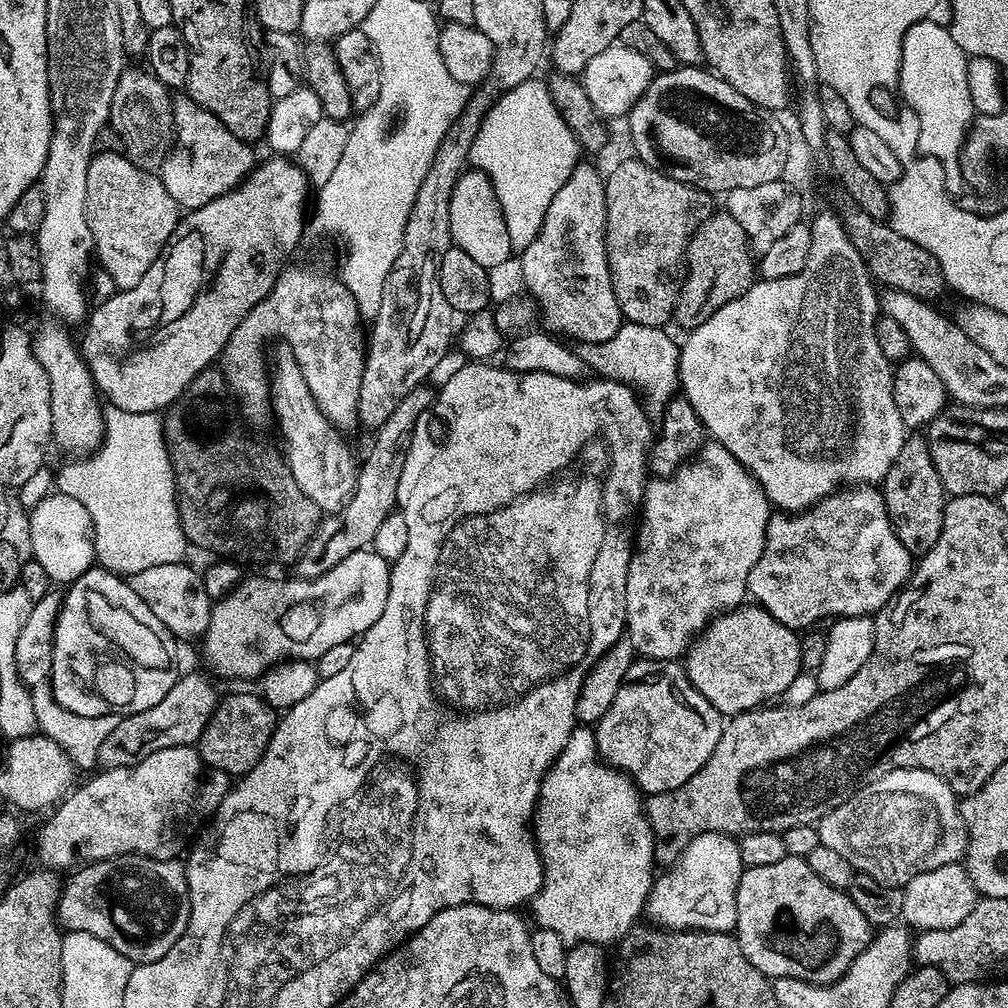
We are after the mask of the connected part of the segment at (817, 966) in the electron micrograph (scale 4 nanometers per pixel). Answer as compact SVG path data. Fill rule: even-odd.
M786 855L782 862L774 862L771 866L754 866L745 868L737 888L737 922L734 929L736 941L742 946L742 954L750 958L750 962L762 975L769 978L789 976L811 984L833 984L866 950L872 941L874 926L854 906L843 888L830 886L822 882L814 870L810 870L807 859L802 856Z

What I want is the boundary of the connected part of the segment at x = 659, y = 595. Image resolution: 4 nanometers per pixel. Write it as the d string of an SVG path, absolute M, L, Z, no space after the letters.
M715 442L705 443L703 448L687 463L681 464L672 476L664 479L652 478L644 485L644 499L638 509L638 527L634 532L634 547L630 566L626 574L626 639L633 644L637 657L645 660L675 660L679 661L687 653L692 641L712 623L716 616L739 608L748 596L748 579L750 570L754 570L754 562L762 558L762 550L766 542L766 526L770 515L770 505L766 494L760 489L760 483L726 450L726 446Z

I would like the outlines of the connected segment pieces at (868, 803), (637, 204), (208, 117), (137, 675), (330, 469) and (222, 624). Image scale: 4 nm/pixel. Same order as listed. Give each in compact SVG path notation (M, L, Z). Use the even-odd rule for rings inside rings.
M921 768L890 770L890 774L878 778L878 782L870 782L864 788L859 788L846 802L842 802L842 806L830 810L830 814L826 814L818 821L818 827L821 844L830 846L830 850L835 850L837 854L842 854L842 858L846 858L846 862L850 862L850 866L856 872L866 874L891 888L903 888L905 884L910 882L910 878L918 878L918 874L926 874L926 870L938 870L938 866L946 866L947 864L959 864L963 861L964 854L968 850L968 827L964 825L956 793L950 790L946 781L938 778L938 774L930 774L930 770L922 770Z
M635 158L624 160L621 164L616 164L612 168L612 173L607 173L604 181L604 193L606 194L606 250L608 251L608 265L610 266L610 274L612 275L612 285L614 286L614 298L620 300L620 315L627 322L641 324L642 326L664 328L667 320L671 321L676 308L676 293L678 291L677 277L672 277L676 272L676 267L683 265L686 260L688 251L688 243L693 234L698 230L698 226L702 222L706 222L706 218L712 215L714 205L712 205L713 197L709 193L703 192L700 188L695 188L692 184L687 184L681 180L676 180L667 172L659 167L644 164Z
M187 95L175 97L174 111L174 140L184 152L169 151L158 169L158 175L162 186L166 186L166 194L170 194L181 209L201 208L231 188L237 188L252 171L258 157L252 153L253 145L249 141L230 134L230 130L226 130L226 126L222 126L210 110L198 106Z
M93 566L76 581L69 583L63 593L63 604L60 608L60 613L57 614L56 626L53 630L53 660L50 677L52 695L66 710L83 716L118 714L123 718L133 712L150 710L150 706L158 706L158 702L162 702L162 698L166 698L166 694L170 694L170 690L176 685L178 679L178 671L176 672L176 646L178 646L177 638L154 616L153 611L150 610L149 606L146 606L146 603L139 598L138 594L134 594L133 590L128 588L127 579L117 576L116 573L108 571L107 568Z
M288 344L273 345L269 362L269 401L273 417L278 420L282 436L282 448L294 480L320 512L332 515L343 511L344 504L352 497L357 485L358 462L341 437L341 431L334 428L314 402L310 388L302 376L301 367Z
M365 550L350 554L350 558L342 558L342 562L338 562L338 566L334 566L334 570L326 570L326 574L322 574L313 580L302 580L299 578L291 578L292 580L267 580L264 576L256 576L253 580L248 578L241 579L240 583L232 588L227 594L219 597L211 605L212 613L209 616L208 629L203 634L202 643L204 643L204 660L208 663L208 668L212 672L217 672L220 676L237 676L240 680L252 680L260 678L277 662L302 660L315 662L319 660L322 654L326 654L326 650L330 650L333 646L342 646L343 644L351 644L357 638L363 636L366 630L370 630L370 626L374 626L374 622L378 622L378 618L382 618L382 610L386 610L386 598L390 594L390 574L392 569L390 562L386 558L382 558L377 552Z

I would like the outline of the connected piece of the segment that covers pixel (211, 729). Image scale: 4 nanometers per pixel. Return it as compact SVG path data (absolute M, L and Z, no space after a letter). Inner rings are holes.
M238 692L224 696L209 718L196 743L196 749L209 768L220 769L229 776L238 778L264 756L265 748L276 729L277 719L277 711L257 693Z

